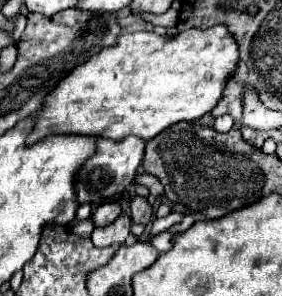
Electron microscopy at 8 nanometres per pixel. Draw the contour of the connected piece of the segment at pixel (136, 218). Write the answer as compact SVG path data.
M133 197L131 199L131 219L133 223L143 223L143 225L149 225L151 223L151 215L153 213L153 207L149 205L149 201L145 197Z

